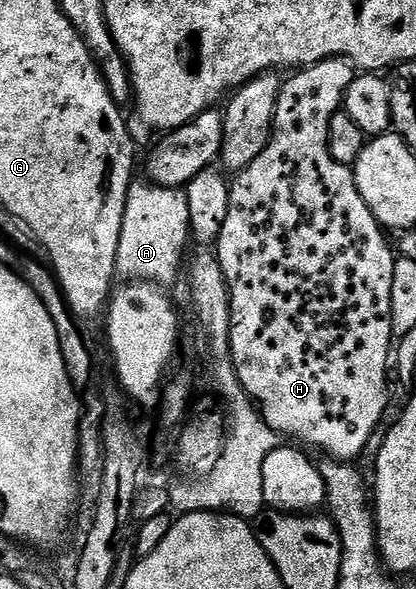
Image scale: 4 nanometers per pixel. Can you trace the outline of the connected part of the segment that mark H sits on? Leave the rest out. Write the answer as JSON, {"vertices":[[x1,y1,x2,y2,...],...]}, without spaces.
{"vertices":[[342,57,322,59,311,67,296,70,292,74,295,76,280,86,275,120,271,126,271,140,265,145,257,161,253,161,253,165,238,172,230,180,229,213,225,213,225,225,221,225,217,240,217,258,231,299,231,361,245,393,258,408,264,421,280,436,288,435,291,438,288,440,298,441,300,444,308,443,303,445,308,448,316,447,317,450,324,451,324,456,340,461,358,460,358,455,364,454,367,448,369,437,376,434,378,423,388,405,387,362,390,364,393,359,390,297,393,292,393,269,397,255,392,244,391,247,387,244,388,236,384,228,380,227,373,217,369,205,365,205,365,197,361,197,355,184,354,170,333,161,333,153,329,149,331,119,342,108,345,93,356,74,356,68]]}

